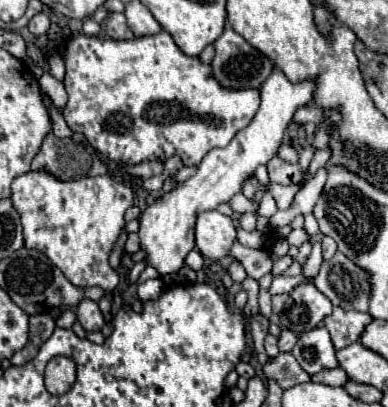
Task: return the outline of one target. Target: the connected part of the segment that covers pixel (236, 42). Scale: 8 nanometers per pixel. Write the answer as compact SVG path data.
M225 27L223 35L215 41L215 51L213 75L223 87L259 89L275 67L269 57L251 47L231 27Z

